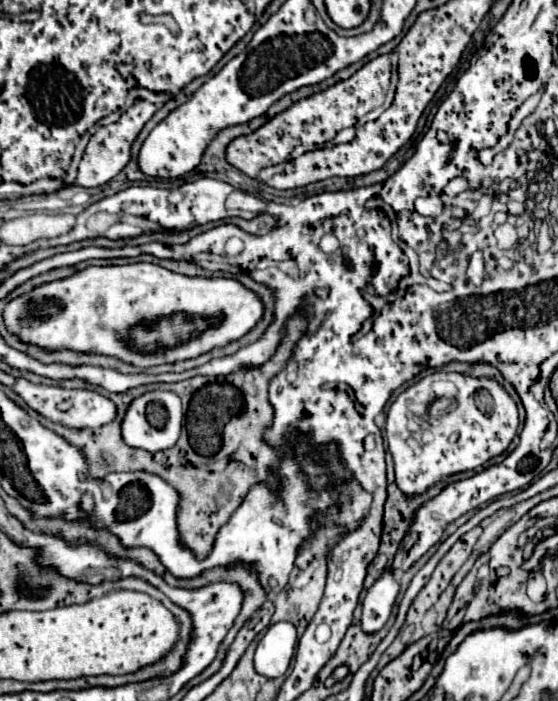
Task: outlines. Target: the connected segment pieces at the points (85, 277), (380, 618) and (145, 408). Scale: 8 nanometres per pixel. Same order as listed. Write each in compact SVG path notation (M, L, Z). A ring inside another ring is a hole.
M129 263L103 267L91 265L73 273L71 277L39 285L5 305L3 323L7 331L17 335L23 343L41 347L45 351L69 349L77 353L111 355L129 365L147 369L163 363L195 359L215 347L225 347L227 343L247 335L261 321L263 313L265 307L259 295L237 279L187 277L153 263ZM179 311L187 315L195 313L201 317L223 315L223 321L219 327L203 331L197 339L159 353L147 355L127 343L129 327L133 327L137 321Z
M387 571L373 583L363 599L363 613L361 613L361 629L363 633L377 633L387 623L393 603L399 593L399 583L393 579L393 573Z
M157 391L145 393L143 397L135 399L127 409L123 421L123 439L131 447L141 447L147 451L163 451L177 443L181 433L181 421L183 421L181 399L175 393L171 393L171 403L167 393L157 393Z

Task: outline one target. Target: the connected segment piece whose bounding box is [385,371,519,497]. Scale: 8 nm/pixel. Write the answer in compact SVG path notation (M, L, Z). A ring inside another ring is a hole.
M439 371L433 375L427 375L419 383L411 385L407 391L403 391L395 399L395 403L391 405L389 415L387 415L385 435L387 435L387 445L389 445L389 451L393 457L393 465L395 465L395 483L403 495L411 497L417 493L425 493L429 487L433 487L435 483L439 483L445 477L481 467L487 461L491 461L507 451L507 447L511 445L511 441L517 433L517 425L519 425L517 405L497 381L487 379L487 377L475 379L475 377L467 377L461 373L439 373ZM439 379L447 379L457 385L457 389L459 389L457 401L461 401L461 403L457 405L455 413L447 415L447 423L429 427L429 439L421 439L409 429L409 421L415 415L419 415L419 411L423 411L423 405L429 407L435 401L435 393L433 393L431 385ZM481 389L489 391L489 395L491 395L491 401L495 407L491 415L483 415L475 403L475 397Z

